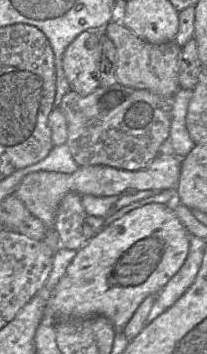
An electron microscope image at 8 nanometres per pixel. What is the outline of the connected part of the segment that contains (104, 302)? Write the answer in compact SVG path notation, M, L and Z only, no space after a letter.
M149 203L130 210L119 219L105 225L77 250L51 293L44 316L56 322L102 315L113 324L115 333L123 332L141 302L148 296L155 296L182 266L189 251L190 237L176 214L166 204Z

